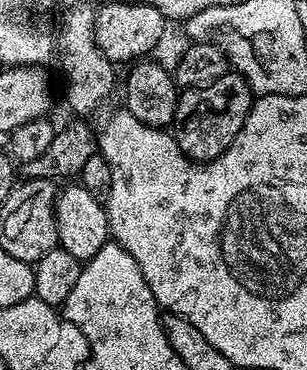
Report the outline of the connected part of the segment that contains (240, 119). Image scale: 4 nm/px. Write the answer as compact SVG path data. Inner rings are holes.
M236 73L223 74L206 87L191 87L182 90L177 96L177 108L171 124L174 141L177 142L183 154L194 163L209 163L212 159L217 159L231 145L239 129L243 129L249 116L249 110L253 107L254 98L254 92L250 91L248 81Z

